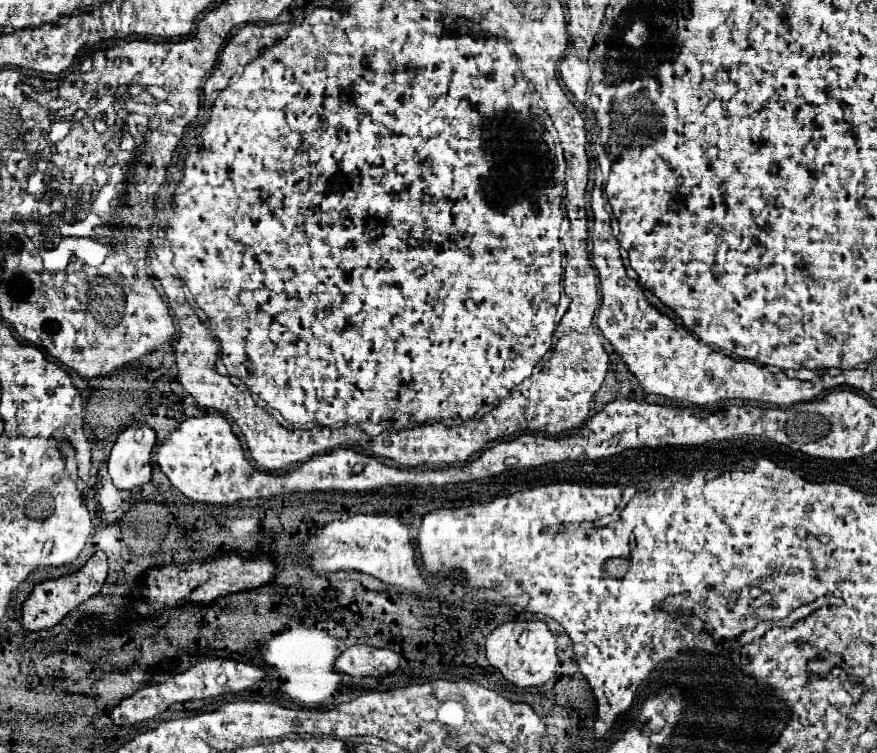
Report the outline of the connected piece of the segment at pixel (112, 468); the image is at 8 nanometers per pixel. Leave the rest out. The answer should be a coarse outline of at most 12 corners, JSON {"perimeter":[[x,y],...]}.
{"perimeter":[[132,424],[108,458],[116,488],[150,480],[156,432]]}

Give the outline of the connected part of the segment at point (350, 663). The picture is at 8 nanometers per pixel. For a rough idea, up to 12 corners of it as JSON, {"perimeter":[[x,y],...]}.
{"perimeter":[[350,646],[336,672],[362,679],[398,668],[388,648]]}

